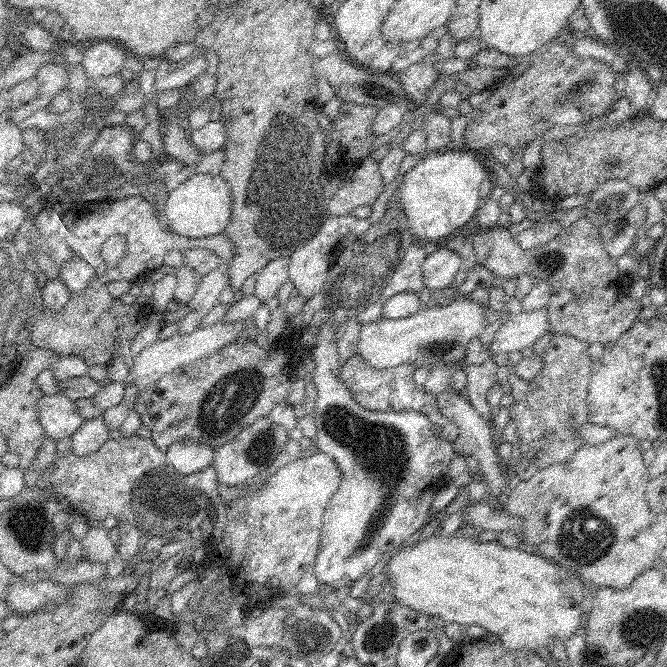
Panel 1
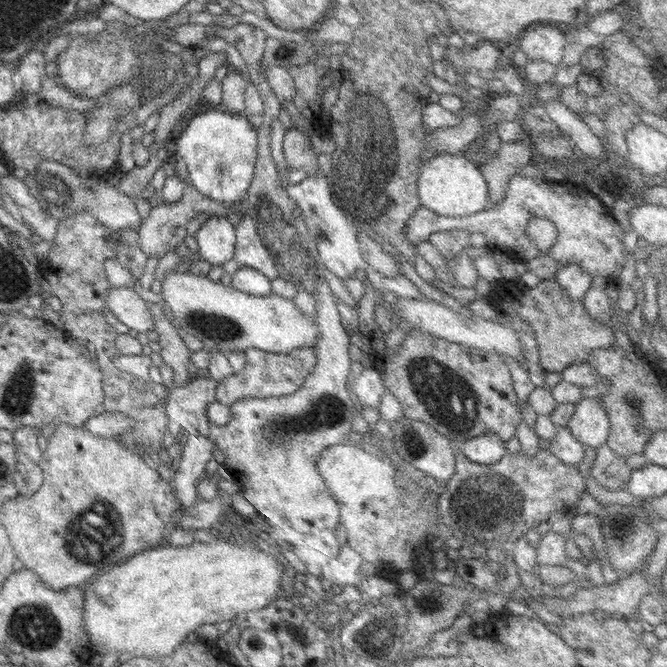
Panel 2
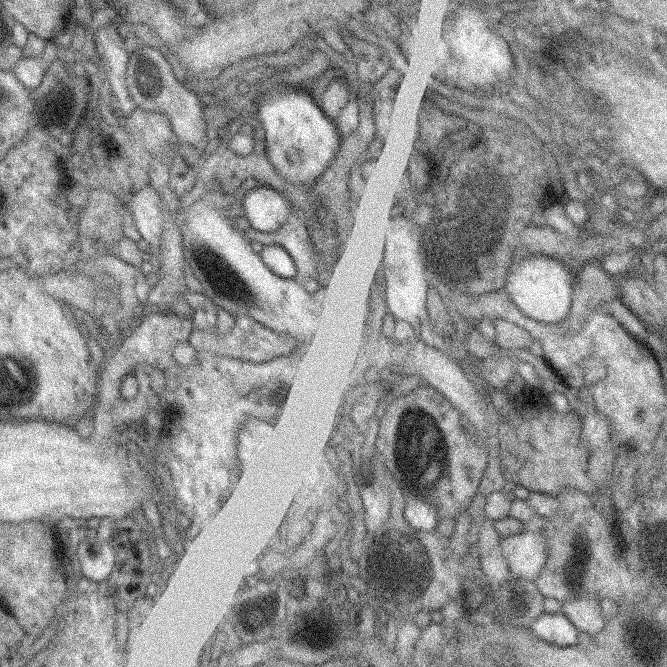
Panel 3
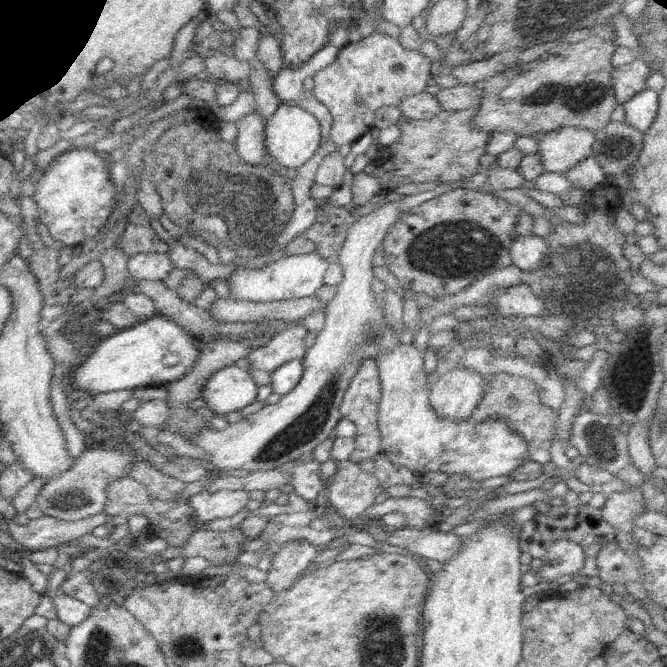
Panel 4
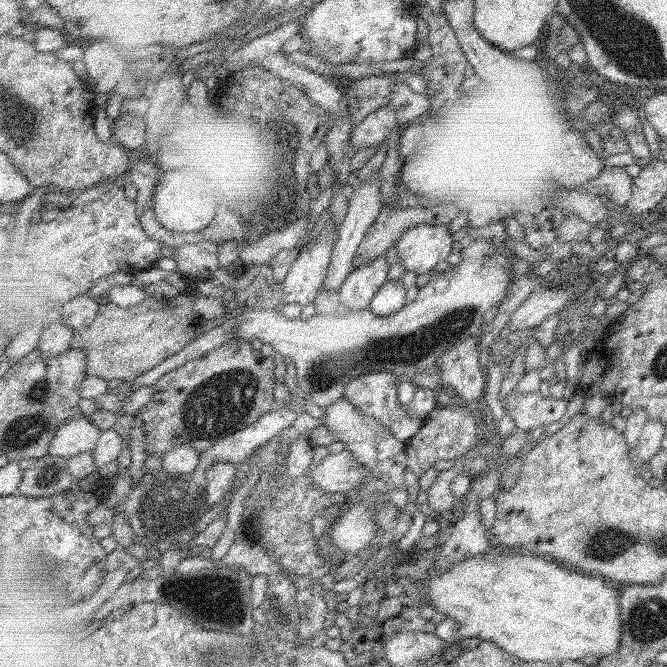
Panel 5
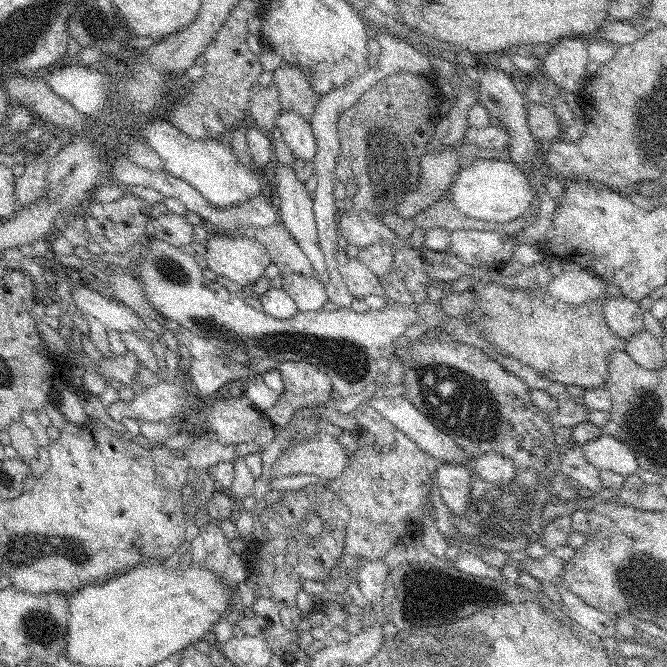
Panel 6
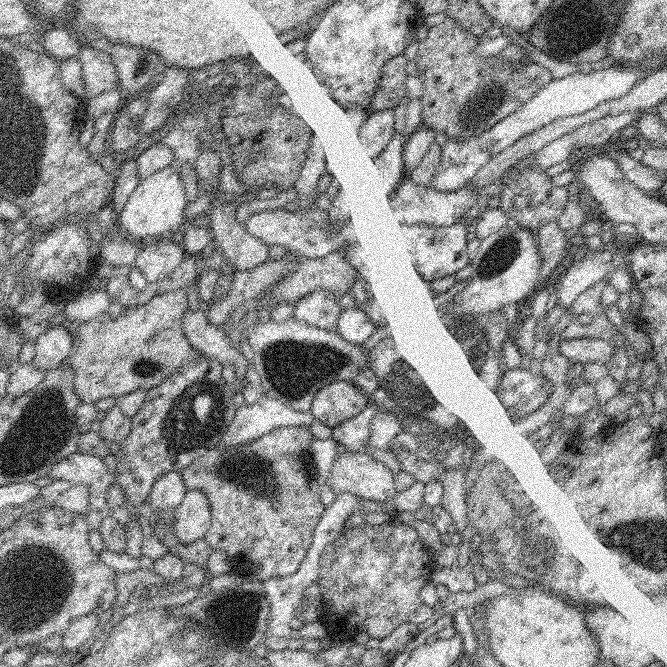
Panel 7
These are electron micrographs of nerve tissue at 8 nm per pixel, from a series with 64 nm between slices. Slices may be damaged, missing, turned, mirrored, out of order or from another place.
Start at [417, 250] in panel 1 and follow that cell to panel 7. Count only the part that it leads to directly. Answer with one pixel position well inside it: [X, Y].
[320, 310]

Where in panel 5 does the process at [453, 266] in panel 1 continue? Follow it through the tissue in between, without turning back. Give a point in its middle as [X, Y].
[422, 249]

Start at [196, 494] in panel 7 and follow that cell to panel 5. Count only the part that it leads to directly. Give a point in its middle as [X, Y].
[219, 479]

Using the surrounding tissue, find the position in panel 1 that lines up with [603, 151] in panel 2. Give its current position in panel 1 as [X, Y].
[50, 171]

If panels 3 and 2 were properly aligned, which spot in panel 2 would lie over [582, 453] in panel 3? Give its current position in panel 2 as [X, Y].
[578, 313]

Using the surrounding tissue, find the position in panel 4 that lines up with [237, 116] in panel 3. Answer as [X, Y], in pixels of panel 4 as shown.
[112, 412]

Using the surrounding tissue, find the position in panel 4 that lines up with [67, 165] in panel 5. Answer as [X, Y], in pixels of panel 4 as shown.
[315, 19]

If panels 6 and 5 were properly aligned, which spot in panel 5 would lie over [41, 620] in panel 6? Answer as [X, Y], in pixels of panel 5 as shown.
[650, 614]

